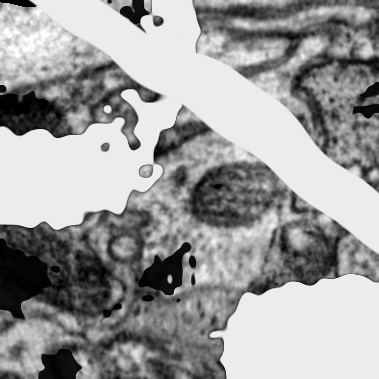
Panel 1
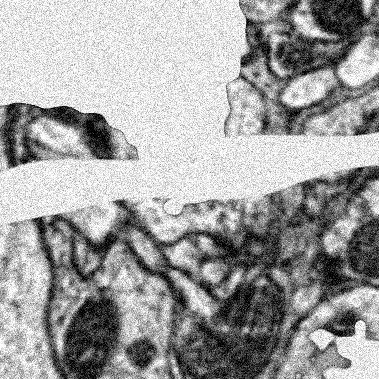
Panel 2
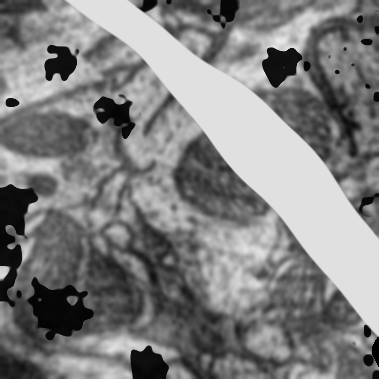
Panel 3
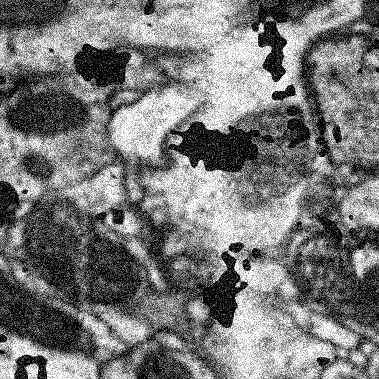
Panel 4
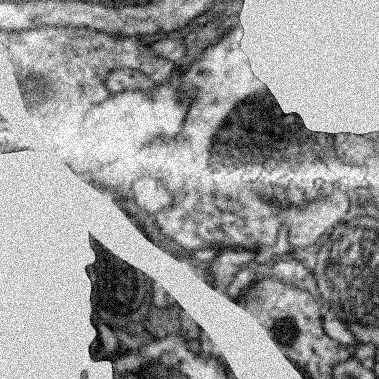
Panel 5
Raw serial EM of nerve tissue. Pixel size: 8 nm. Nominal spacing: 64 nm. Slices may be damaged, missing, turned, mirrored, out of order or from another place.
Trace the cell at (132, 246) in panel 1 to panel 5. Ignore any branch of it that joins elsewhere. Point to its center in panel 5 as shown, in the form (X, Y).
(150, 195)

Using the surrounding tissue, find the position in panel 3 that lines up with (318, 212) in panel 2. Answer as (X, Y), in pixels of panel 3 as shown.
(206, 364)

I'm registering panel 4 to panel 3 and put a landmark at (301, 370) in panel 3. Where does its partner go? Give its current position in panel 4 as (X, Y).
(326, 319)

